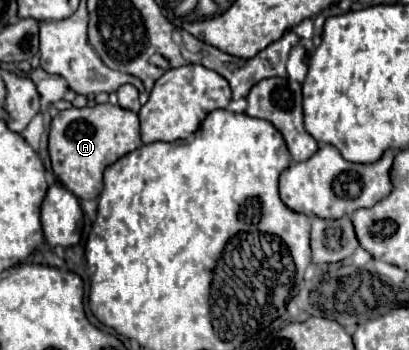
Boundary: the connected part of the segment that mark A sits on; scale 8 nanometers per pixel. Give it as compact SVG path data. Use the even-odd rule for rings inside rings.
M97 104L93 108L61 110L51 120L49 156L55 176L79 200L97 198L103 188L103 172L107 166L141 146L139 116L113 104Z

